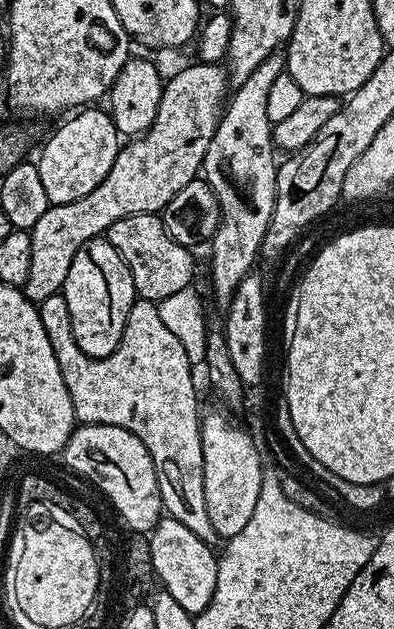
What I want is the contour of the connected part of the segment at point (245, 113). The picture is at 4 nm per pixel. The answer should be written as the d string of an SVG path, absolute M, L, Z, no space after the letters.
M275 51L251 72L247 82L236 85L222 111L221 121L217 123L211 146L207 146L203 179L211 186L221 207L221 224L208 245L209 276L213 282L213 300L221 310L231 306L239 282L250 275L253 263L258 263L261 243L267 234L267 226L271 226L279 160L273 157L274 125L267 118L267 97L275 78L286 75L286 72L284 55Z

